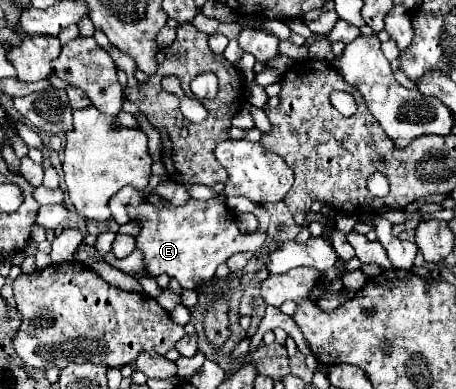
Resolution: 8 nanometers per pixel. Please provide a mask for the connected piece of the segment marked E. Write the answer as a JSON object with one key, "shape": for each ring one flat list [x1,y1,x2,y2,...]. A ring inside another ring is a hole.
{"shape":[[223,193,209,201,187,199,181,207,167,201,161,205,145,201,139,207,127,207,127,213,129,219,141,227,135,237,135,247,143,251,143,263,149,275,157,277,165,273,177,279,183,289,193,289,197,283,213,279,215,269,235,253,257,253,267,239,263,233,249,235,237,229,235,215,229,213]]}

